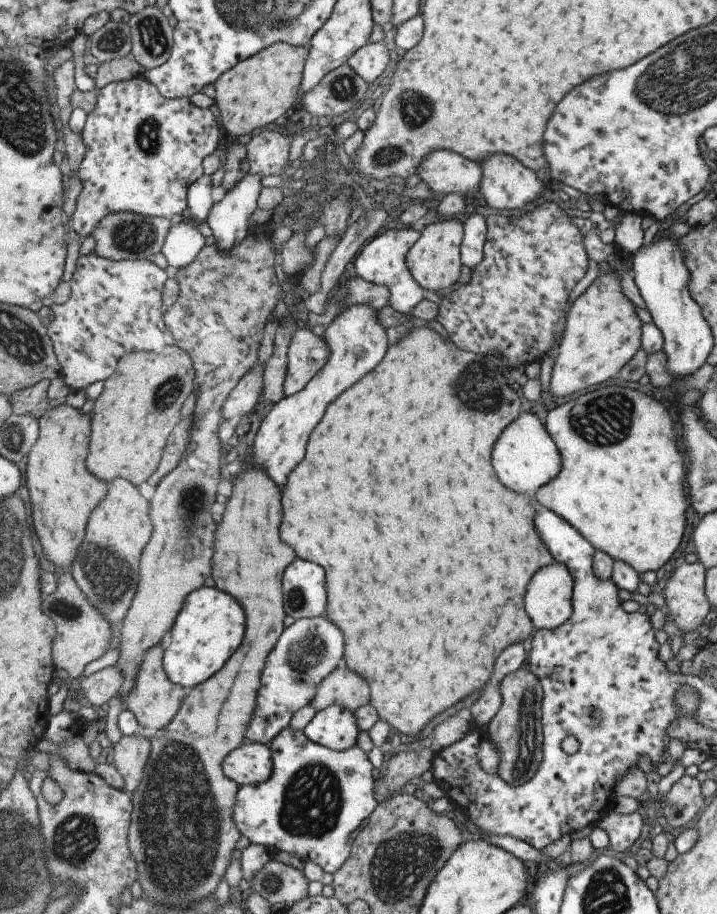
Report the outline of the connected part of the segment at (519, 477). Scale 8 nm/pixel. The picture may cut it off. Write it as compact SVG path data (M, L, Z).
M521 411L519 416L505 427L505 432L501 432L501 436L495 440L491 464L499 482L505 488L534 496L542 484L557 476L562 460L544 424L537 420L535 414Z

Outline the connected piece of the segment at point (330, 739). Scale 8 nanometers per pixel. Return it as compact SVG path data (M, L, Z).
M333 705L319 711L304 731L313 742L344 751L357 744L361 729L356 712L343 705Z

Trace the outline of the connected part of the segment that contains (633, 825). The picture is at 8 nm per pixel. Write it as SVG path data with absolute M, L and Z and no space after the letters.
M609 811L597 825L601 827L608 836L608 847L613 852L625 855L631 848L631 844L637 840L645 821L634 812L628 815L617 815Z

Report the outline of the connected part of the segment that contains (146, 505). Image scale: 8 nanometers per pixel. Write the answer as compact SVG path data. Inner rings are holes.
M126 478L109 484L109 496L101 500L101 508L89 520L85 544L77 560L72 562L73 576L81 590L94 605L110 620L119 624L126 618L140 583L140 557L152 539L154 524L152 504L141 490Z

